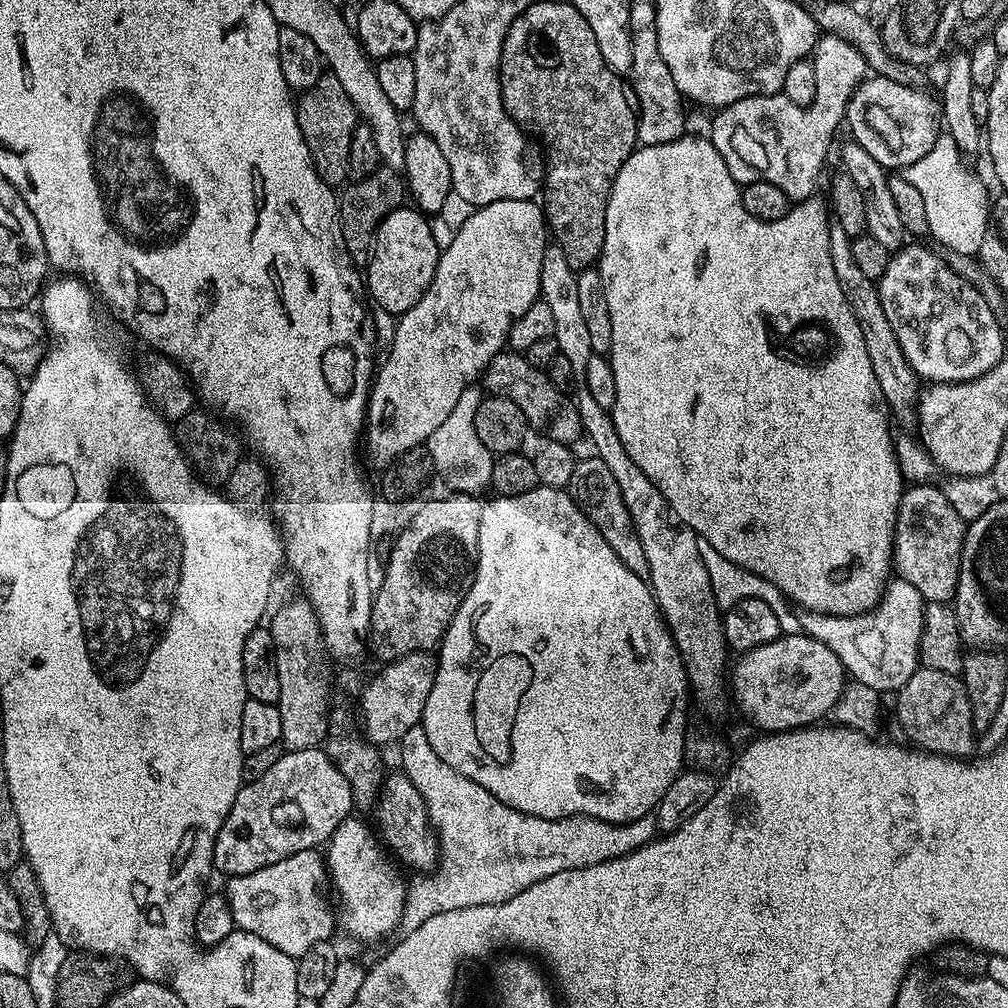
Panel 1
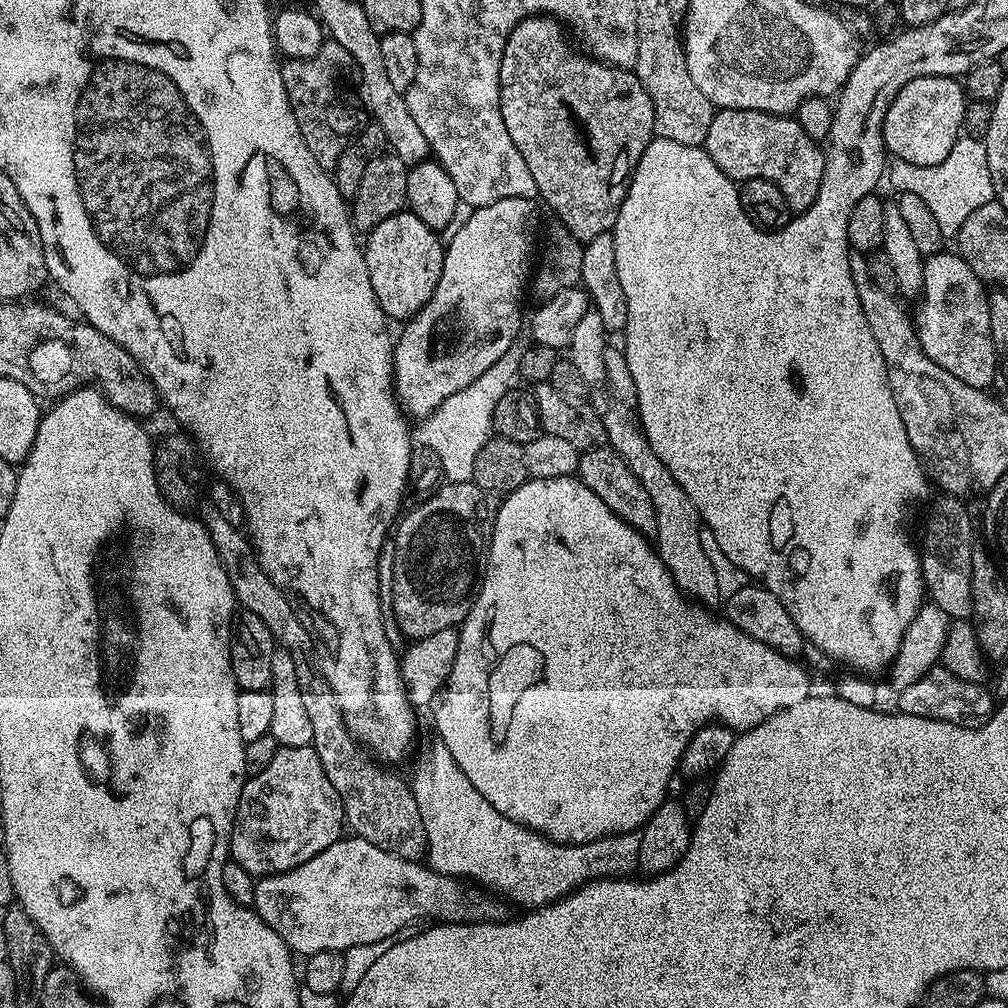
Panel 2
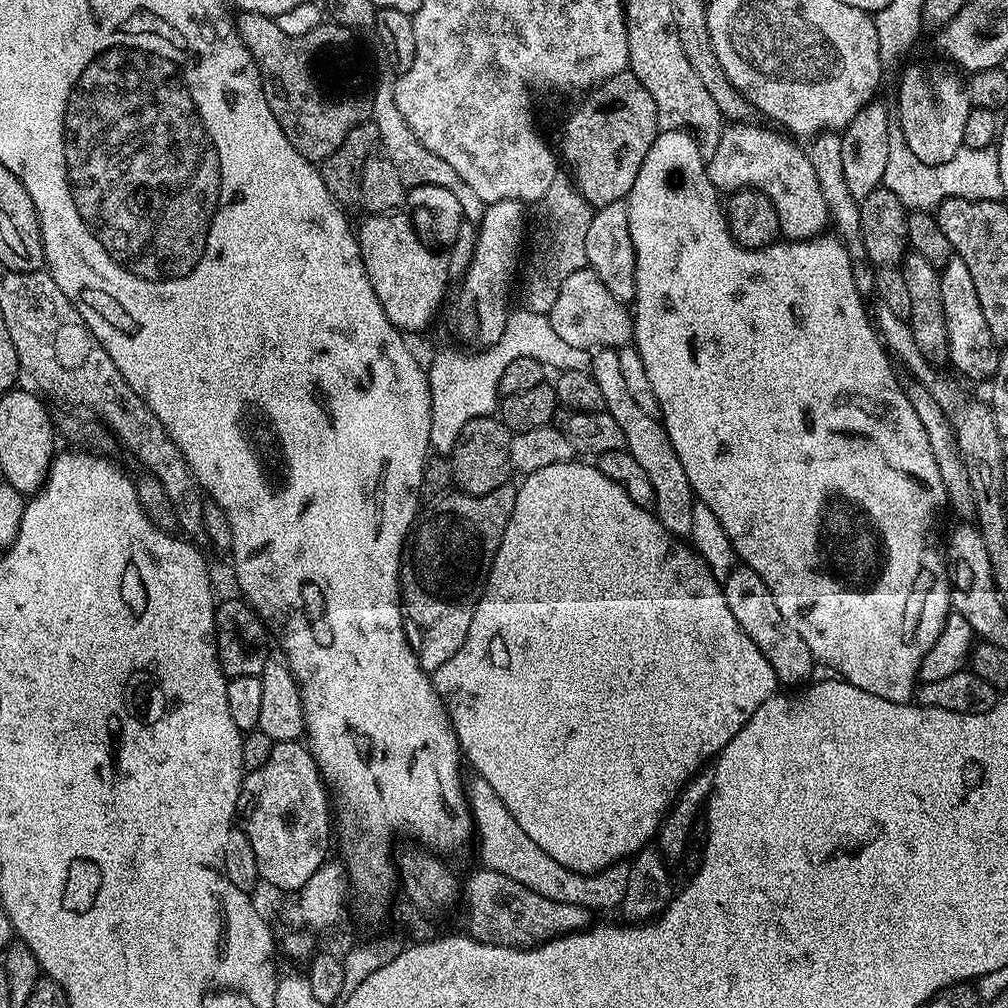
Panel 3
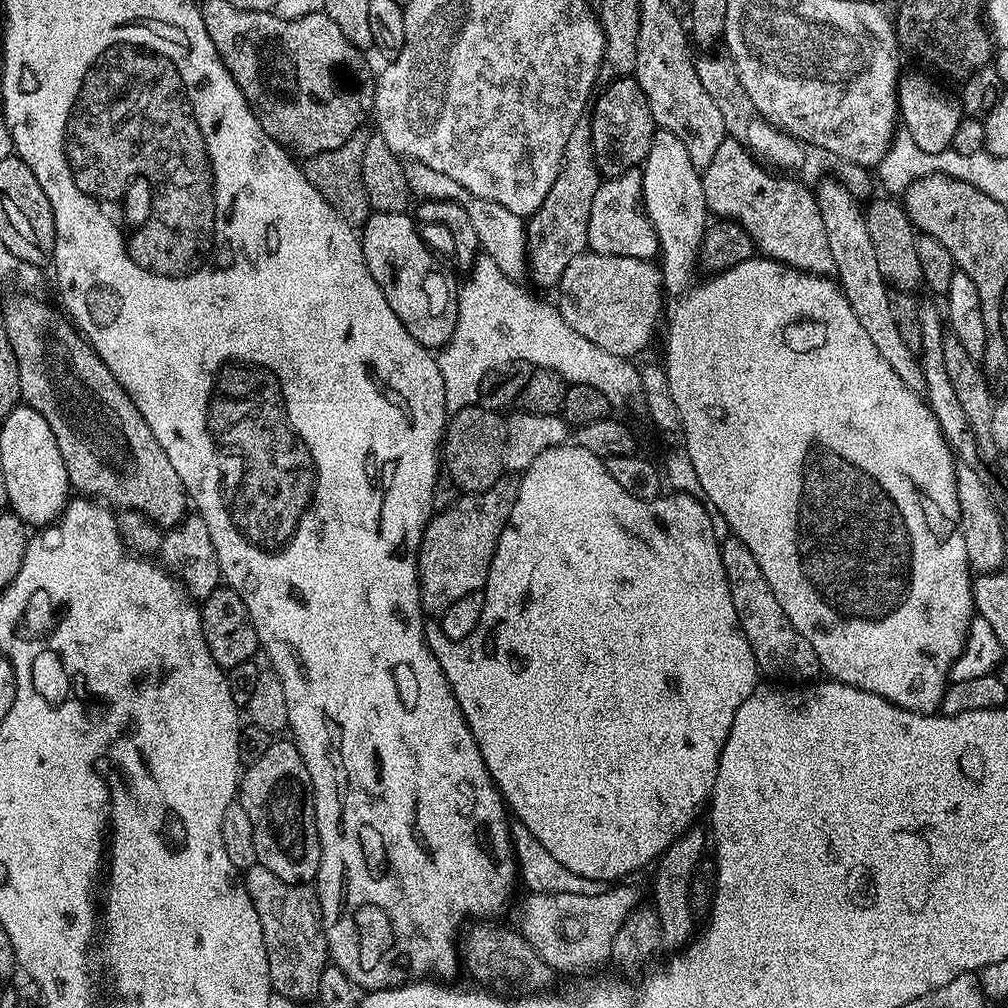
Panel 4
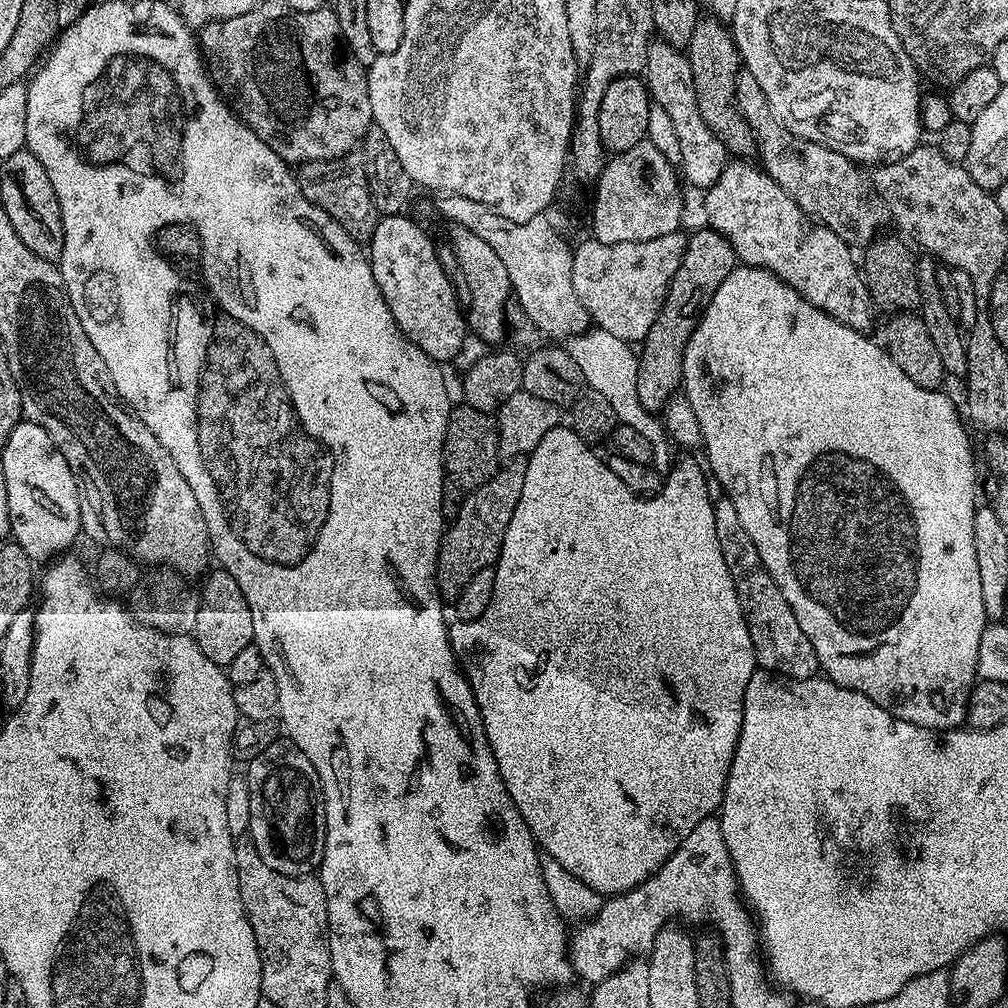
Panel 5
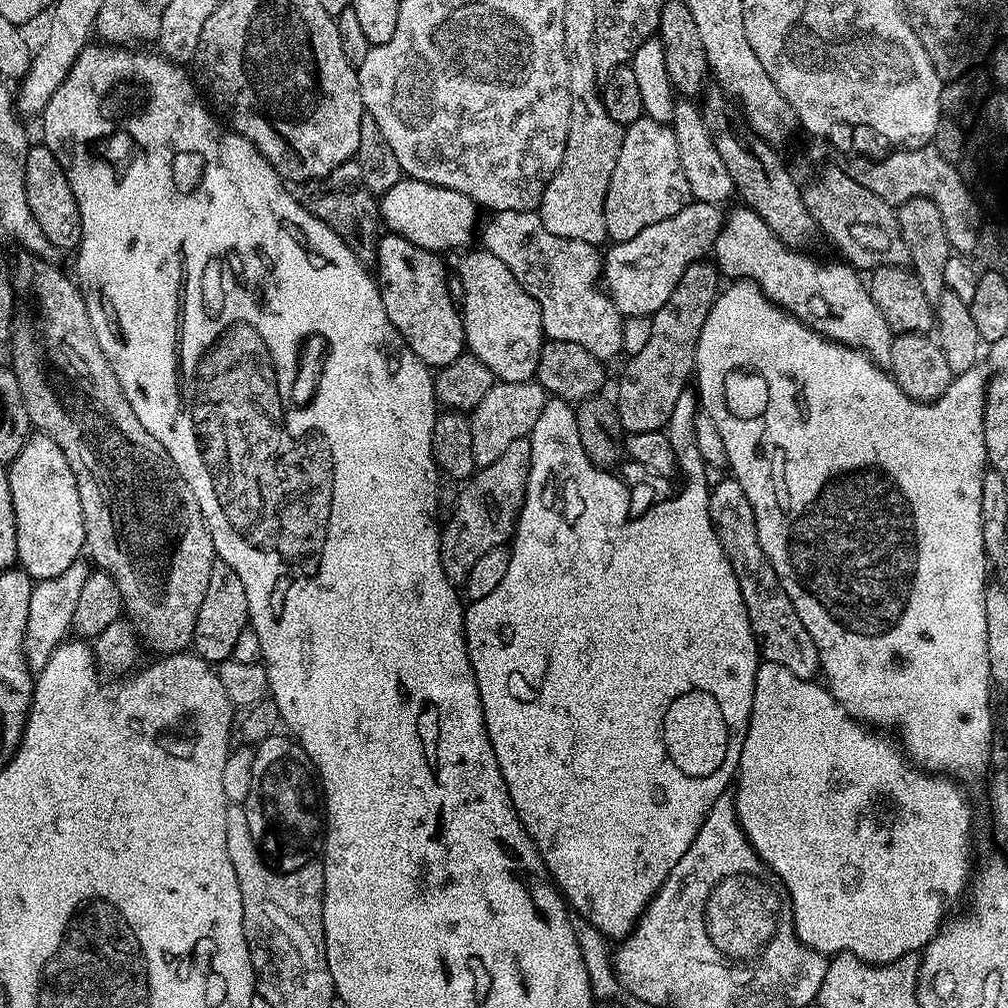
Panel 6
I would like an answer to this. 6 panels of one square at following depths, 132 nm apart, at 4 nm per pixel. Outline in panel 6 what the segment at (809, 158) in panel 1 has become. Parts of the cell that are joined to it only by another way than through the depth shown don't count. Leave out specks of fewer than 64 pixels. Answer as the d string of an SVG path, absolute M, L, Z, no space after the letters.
M747 206L739 207L725 215L724 225L712 243L711 255L717 269L732 280L754 282L771 304L777 304L818 335L845 348L856 348L875 364L888 365L894 333L874 306L861 273L845 262L823 264L807 256L807 251L789 248L758 213Z

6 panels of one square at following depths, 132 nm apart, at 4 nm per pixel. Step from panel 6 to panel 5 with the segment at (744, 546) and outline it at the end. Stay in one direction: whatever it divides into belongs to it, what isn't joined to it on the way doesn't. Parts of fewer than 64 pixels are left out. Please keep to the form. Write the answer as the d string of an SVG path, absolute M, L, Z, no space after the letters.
M720 498L715 501L715 506L714 530L718 530L718 546L722 546L722 558L726 558L726 566L734 578L734 590L738 590L757 665L763 671L775 672L777 676L786 676L789 680L813 679L820 672L818 654L814 654L810 638L802 634L802 626L798 626L798 618L794 618L790 602L782 598L778 582L774 582L762 566L762 558L758 558L758 549L750 534L742 530L742 521L738 518L738 510L734 510L734 502Z

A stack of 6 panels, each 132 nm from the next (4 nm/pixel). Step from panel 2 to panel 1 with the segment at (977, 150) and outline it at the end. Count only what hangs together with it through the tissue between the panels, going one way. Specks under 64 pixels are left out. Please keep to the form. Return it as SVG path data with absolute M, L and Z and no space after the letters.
M942 134L934 142L930 154L903 169L902 175L910 186L922 193L928 236L936 239L942 247L949 248L949 253L975 257L976 251L982 246L982 238L986 238L990 230L990 196L988 200L983 182L964 163L965 157L958 150L954 138Z

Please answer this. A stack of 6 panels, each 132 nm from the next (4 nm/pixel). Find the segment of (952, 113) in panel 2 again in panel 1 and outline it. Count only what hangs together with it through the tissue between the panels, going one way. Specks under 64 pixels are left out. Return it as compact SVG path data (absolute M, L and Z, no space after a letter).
M865 82L856 89L855 94L848 103L848 114L846 117L846 128L852 131L851 139L874 162L881 164L885 170L903 170L910 167L918 158L930 154L934 142L942 135L942 113L937 97L930 95L927 91L917 91L910 85L902 85L889 82Z

